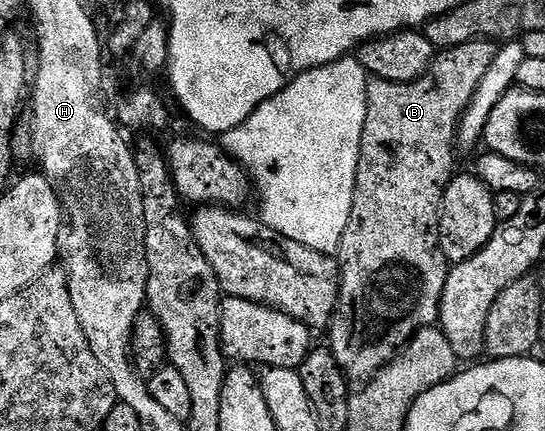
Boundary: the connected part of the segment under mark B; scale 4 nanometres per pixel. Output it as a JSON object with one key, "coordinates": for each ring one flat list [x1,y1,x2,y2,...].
{"coordinates":[[475,38,467,44,459,44,450,50,440,51,434,57,431,73,414,82,388,82,382,78,370,77,367,84,367,120,363,124,363,140,359,152,359,168,355,176,355,196,351,204,351,220,347,220,347,228,343,228,341,243,336,252,336,259,341,267,341,287,337,293,337,310,334,312,331,325,328,327,328,349,332,350,335,360,345,377,353,384,364,384,375,377,384,366,389,365,402,350,405,349,420,330,434,325,441,316,441,297,443,288,447,284,447,276,451,264,445,259,445,253,441,251,441,233,439,232,439,220,441,219,441,198,445,195,445,189,449,187,449,179,454,177,453,170,453,146,457,142,457,129,461,127,461,117,471,104,475,96,475,88,487,76,487,68,491,68,499,49,496,41,488,38]]}

